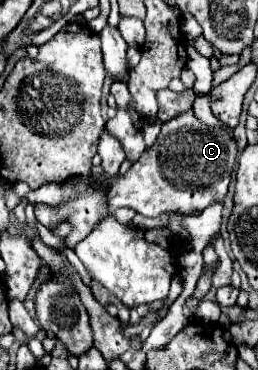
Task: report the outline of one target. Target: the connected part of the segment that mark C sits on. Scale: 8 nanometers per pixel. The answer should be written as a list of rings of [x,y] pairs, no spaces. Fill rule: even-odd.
[[[187,111],[163,123],[155,145],[143,151],[125,175],[89,175],[75,177],[67,183],[43,183],[33,191],[27,189],[25,195],[31,205],[45,203],[55,207],[75,199],[81,193],[79,185],[83,185],[87,189],[105,189],[105,205],[109,207],[109,213],[115,213],[119,207],[129,207],[145,217],[173,211],[191,215],[193,211],[203,211],[213,201],[223,201],[235,159],[237,145],[233,141],[233,133],[227,127],[211,129],[195,119],[193,111]]]

